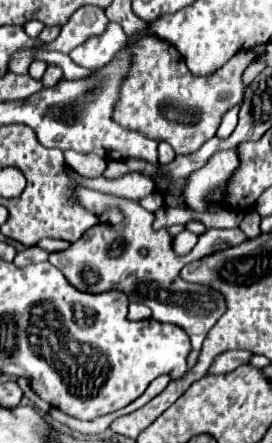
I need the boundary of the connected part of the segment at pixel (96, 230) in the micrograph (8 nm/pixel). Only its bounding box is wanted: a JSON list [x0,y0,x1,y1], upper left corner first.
[49,205,226,351]

